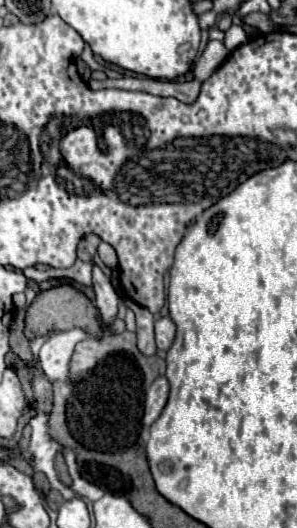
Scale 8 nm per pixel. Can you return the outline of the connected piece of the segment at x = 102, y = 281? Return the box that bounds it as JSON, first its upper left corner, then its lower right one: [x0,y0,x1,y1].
[92,263,118,323]

